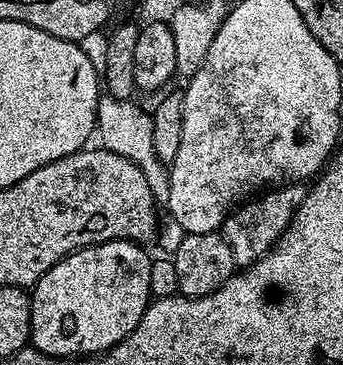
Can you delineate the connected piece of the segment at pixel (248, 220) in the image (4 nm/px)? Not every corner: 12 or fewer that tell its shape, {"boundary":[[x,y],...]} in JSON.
{"boundary":[[287,184],[242,203],[222,222],[235,267],[278,243],[307,187]]}

